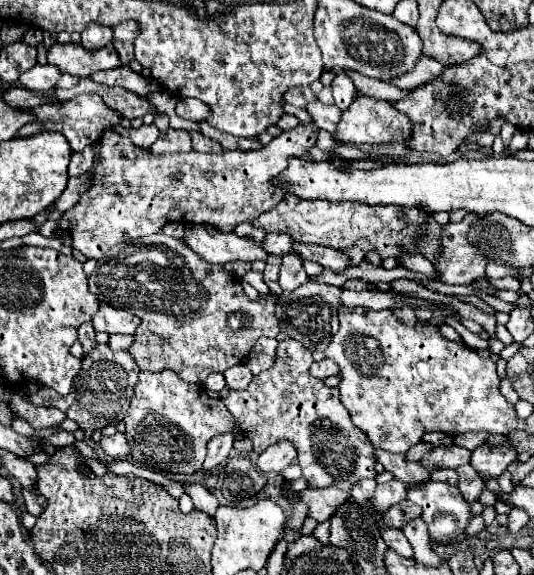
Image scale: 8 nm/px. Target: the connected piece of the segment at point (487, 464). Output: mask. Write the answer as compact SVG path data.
M483 444L481 448L471 452L469 464L483 480L489 480L489 478L499 478L515 458L517 452L513 448L491 448Z

